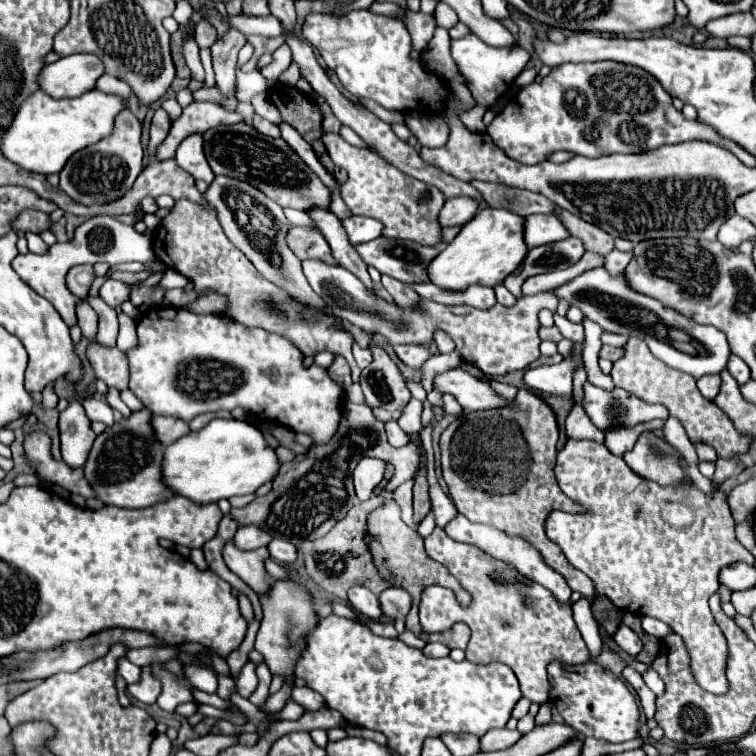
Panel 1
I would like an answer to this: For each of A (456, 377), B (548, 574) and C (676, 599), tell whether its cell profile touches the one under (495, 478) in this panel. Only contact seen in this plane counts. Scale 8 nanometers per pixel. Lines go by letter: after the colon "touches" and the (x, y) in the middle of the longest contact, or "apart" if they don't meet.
A: touches (488, 409)
B: touches (524, 541)
C: touches (571, 513)

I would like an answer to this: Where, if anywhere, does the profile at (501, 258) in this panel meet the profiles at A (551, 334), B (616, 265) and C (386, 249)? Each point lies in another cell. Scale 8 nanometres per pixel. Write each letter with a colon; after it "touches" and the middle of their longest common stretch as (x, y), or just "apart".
A: apart
B: apart
C: touches (428, 264)

